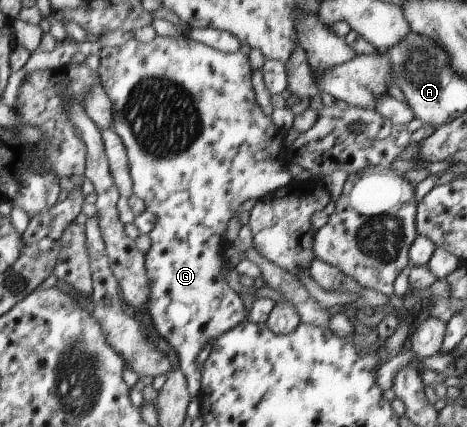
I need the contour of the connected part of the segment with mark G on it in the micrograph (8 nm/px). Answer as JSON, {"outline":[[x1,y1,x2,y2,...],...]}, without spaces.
{"outline":[[157,37,149,43,141,43,134,38,128,40,123,45,108,47,103,46,98,55,100,63,97,69,98,83,105,91,106,97,111,101,112,126,114,133,121,139,123,148,126,152,126,161,128,175,132,184,132,193,139,199,143,200,146,212,152,213,158,217,158,222,151,231,149,231,149,239,151,246,145,249,144,265,148,283,150,286,150,297,146,308,151,317,153,327,157,333,166,340,171,348,175,350,177,359,179,360,179,370,183,373,187,380,187,394,191,399,198,396,200,387,200,371,196,365,196,356,211,342,213,343,221,335,229,332,233,327,236,327,240,322,243,322,245,311,241,299,227,285,225,279,220,274,221,258,219,253,220,242,223,239,223,233,226,230,227,222,230,218,236,215,240,205,247,200,259,200,264,198,269,193,284,187,291,183,290,175,286,170,286,158,282,140,284,132,280,131,271,122,269,116,264,115,263,111,256,103,253,89,250,83,250,74,252,73,248,57,243,53,235,51,234,53,222,53,201,44,189,40,188,38,177,37]]}

